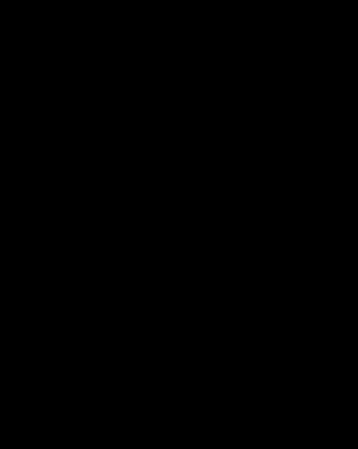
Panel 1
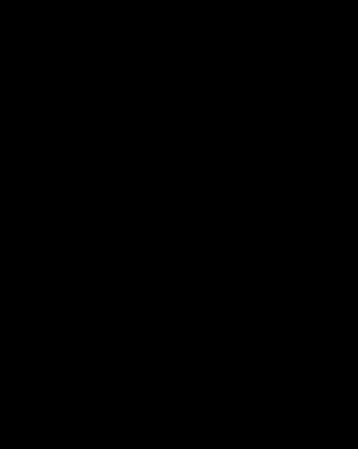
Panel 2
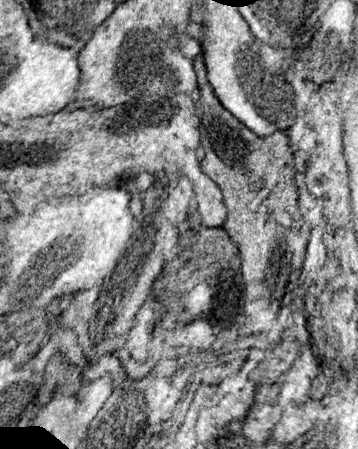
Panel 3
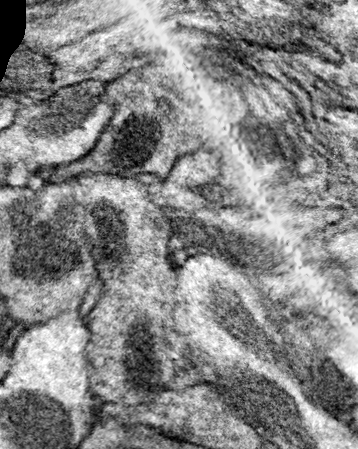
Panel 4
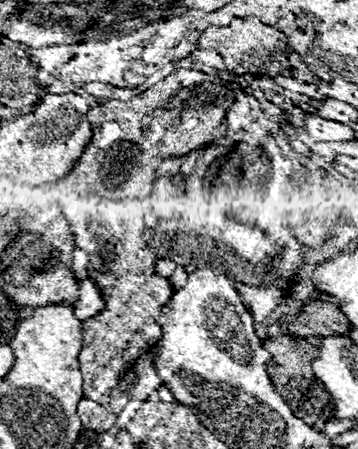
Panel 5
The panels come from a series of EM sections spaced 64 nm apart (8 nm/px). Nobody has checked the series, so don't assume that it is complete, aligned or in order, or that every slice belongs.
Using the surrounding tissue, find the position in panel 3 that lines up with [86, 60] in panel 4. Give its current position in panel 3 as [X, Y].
[315, 115]

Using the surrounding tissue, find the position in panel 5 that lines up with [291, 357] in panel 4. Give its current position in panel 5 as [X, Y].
[284, 377]

